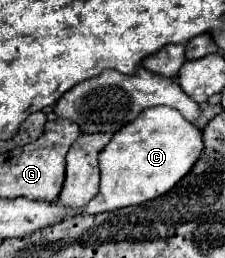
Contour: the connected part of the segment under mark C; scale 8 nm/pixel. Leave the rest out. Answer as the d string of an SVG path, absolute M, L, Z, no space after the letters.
M168 106L148 108L134 122L118 130L100 152L100 192L82 212L110 212L142 204L166 194L182 176L190 172L202 154L202 132L194 128L178 110Z

